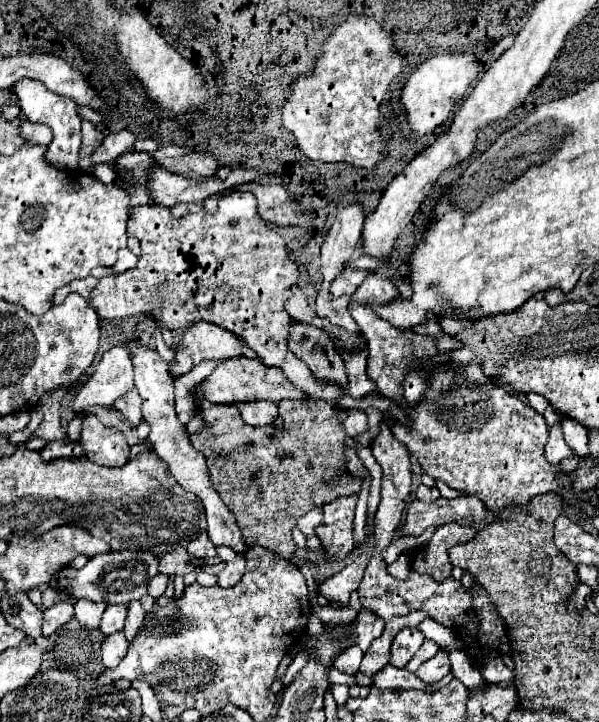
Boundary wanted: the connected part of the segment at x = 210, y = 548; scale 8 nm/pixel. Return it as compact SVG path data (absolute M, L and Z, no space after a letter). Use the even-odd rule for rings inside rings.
M201 532L195 540L191 540L189 546L187 546L187 550L189 550L193 556L203 558L203 560L211 560L211 558L217 556L217 548L211 544L207 532Z

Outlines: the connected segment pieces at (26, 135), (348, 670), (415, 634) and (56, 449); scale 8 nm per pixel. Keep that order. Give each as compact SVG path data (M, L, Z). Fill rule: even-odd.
M29 120L21 122L21 136L29 144L43 144L43 146L49 146L51 140L53 140L53 134L51 134L51 130L47 126L31 124Z
M353 645L336 659L334 666L342 673L354 675L360 667L363 656L364 652L358 645Z
M405 628L401 630L391 646L391 664L395 668L405 668L407 662L417 654L417 650L423 644L423 634L417 628Z
M63 440L63 442L49 442L45 448L39 450L43 454L43 460L53 460L53 458L81 458L83 448L77 442Z

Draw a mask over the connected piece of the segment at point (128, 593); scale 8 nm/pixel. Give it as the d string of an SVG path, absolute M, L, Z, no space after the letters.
M109 552L109 554L97 554L89 558L89 562L81 570L63 568L57 580L57 588L63 588L71 594L73 600L89 598L95 602L117 602L117 604L129 604L131 600L141 600L147 594L147 582L159 572L159 558L151 552Z

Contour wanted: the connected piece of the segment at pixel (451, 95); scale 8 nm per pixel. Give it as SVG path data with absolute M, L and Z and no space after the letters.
M437 54L427 58L407 80L399 100L403 116L413 134L415 136L431 134L437 126L445 124L457 110L461 98L465 96L469 84L477 78L477 74L479 74L479 62L473 54Z

